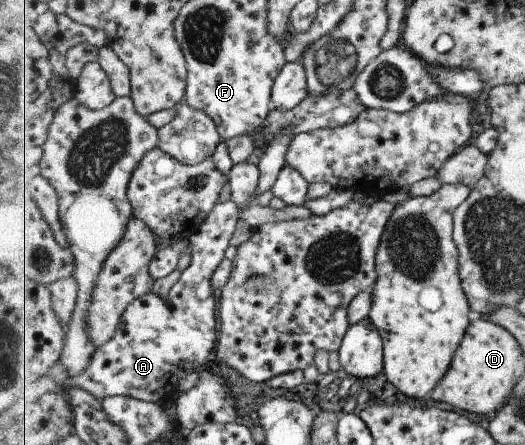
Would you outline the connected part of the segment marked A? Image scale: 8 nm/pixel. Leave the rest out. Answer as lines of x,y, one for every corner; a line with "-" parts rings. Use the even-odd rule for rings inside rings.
233,199
215,205
203,226
200,226
197,233
188,238
191,263
174,288
170,290
168,298
149,293
130,304
129,309
122,314
122,322
114,338
97,346
90,366
82,374
69,376
67,380
58,382
54,386
65,390
65,393
72,388
82,388
94,394
98,400
104,400
110,396
126,395
142,401
165,404
172,399
174,393
179,391
181,381
185,380
186,376
193,373
199,374
210,352
216,346
216,338
219,338
220,322
216,320
216,296
214,296
212,278
218,266
221,266
226,258
226,250
236,232
240,213
240,206

